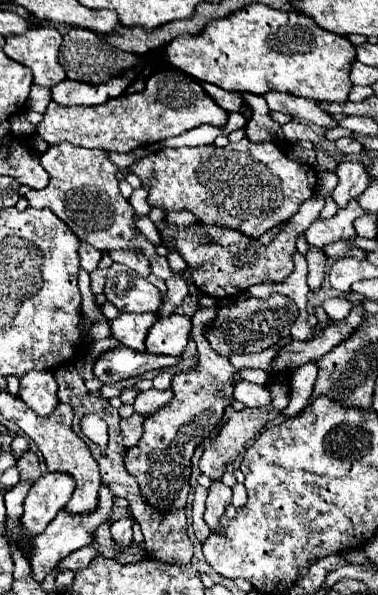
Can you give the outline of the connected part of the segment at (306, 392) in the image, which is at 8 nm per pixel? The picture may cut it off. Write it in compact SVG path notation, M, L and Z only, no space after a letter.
M307 362L303 368L293 372L293 378L291 378L291 402L283 410L283 414L297 416L305 408L305 404L309 404L315 376L317 376L317 364L315 362Z

